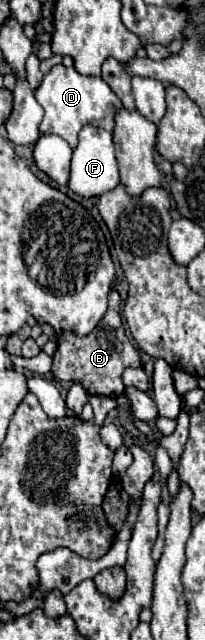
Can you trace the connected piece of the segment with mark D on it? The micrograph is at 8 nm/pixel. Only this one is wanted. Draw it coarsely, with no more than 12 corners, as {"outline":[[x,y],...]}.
{"outline":[[63,64],[35,98],[41,134],[71,148],[87,124],[112,132],[121,100],[103,78]]}

